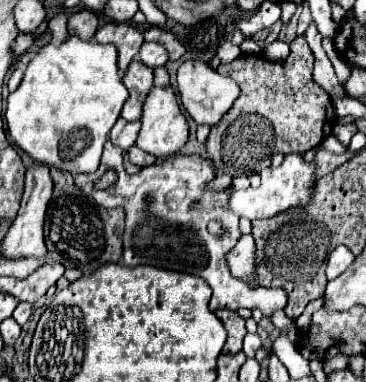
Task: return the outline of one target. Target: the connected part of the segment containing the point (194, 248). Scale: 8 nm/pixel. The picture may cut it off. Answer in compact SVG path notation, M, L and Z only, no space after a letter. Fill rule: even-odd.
M108 140L104 144L104 154L102 154L102 162L100 168L92 174L78 174L74 176L76 186L90 198L94 198L100 206L124 206L126 208L126 216L130 218L130 232L124 232L124 264L126 266L140 266L140 264L150 264L156 268L166 268L166 270L178 270L178 272L188 272L188 274L196 274L200 278L204 278L212 289L210 299L210 310L216 312L218 308L226 308L226 310L238 310L238 308L260 308L264 312L264 316L272 316L272 312L282 310L286 306L286 292L284 290L276 290L276 288L256 288L250 290L250 286L238 282L228 268L226 262L226 254L232 250L232 246L238 242L238 238L242 236L240 232L240 216L236 216L230 208L228 208L228 198L230 192L222 190L222 192L210 192L206 190L206 184L214 180L216 172L210 166L210 162L202 156L184 156L184 154L174 154L170 158L166 158L160 164L152 164L142 168L138 174L126 174L124 166L122 166L122 150L114 148L112 142ZM108 166L116 168L118 172L118 182L114 186L110 186L108 190L94 190L94 182L108 170ZM210 220L222 220L226 226L226 236L216 238L208 232L208 222Z

